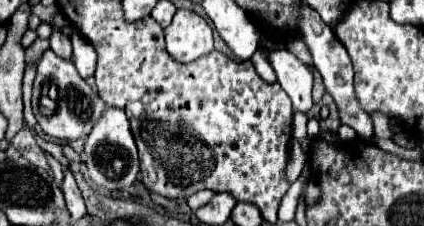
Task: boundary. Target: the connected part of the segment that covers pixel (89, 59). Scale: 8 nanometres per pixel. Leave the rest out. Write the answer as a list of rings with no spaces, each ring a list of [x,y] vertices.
[[[79,32],[71,34],[71,42],[73,42],[73,64],[75,64],[75,68],[79,70],[79,74],[83,78],[93,76],[95,64],[97,64],[97,54],[95,54],[93,46],[85,38],[79,38]]]

